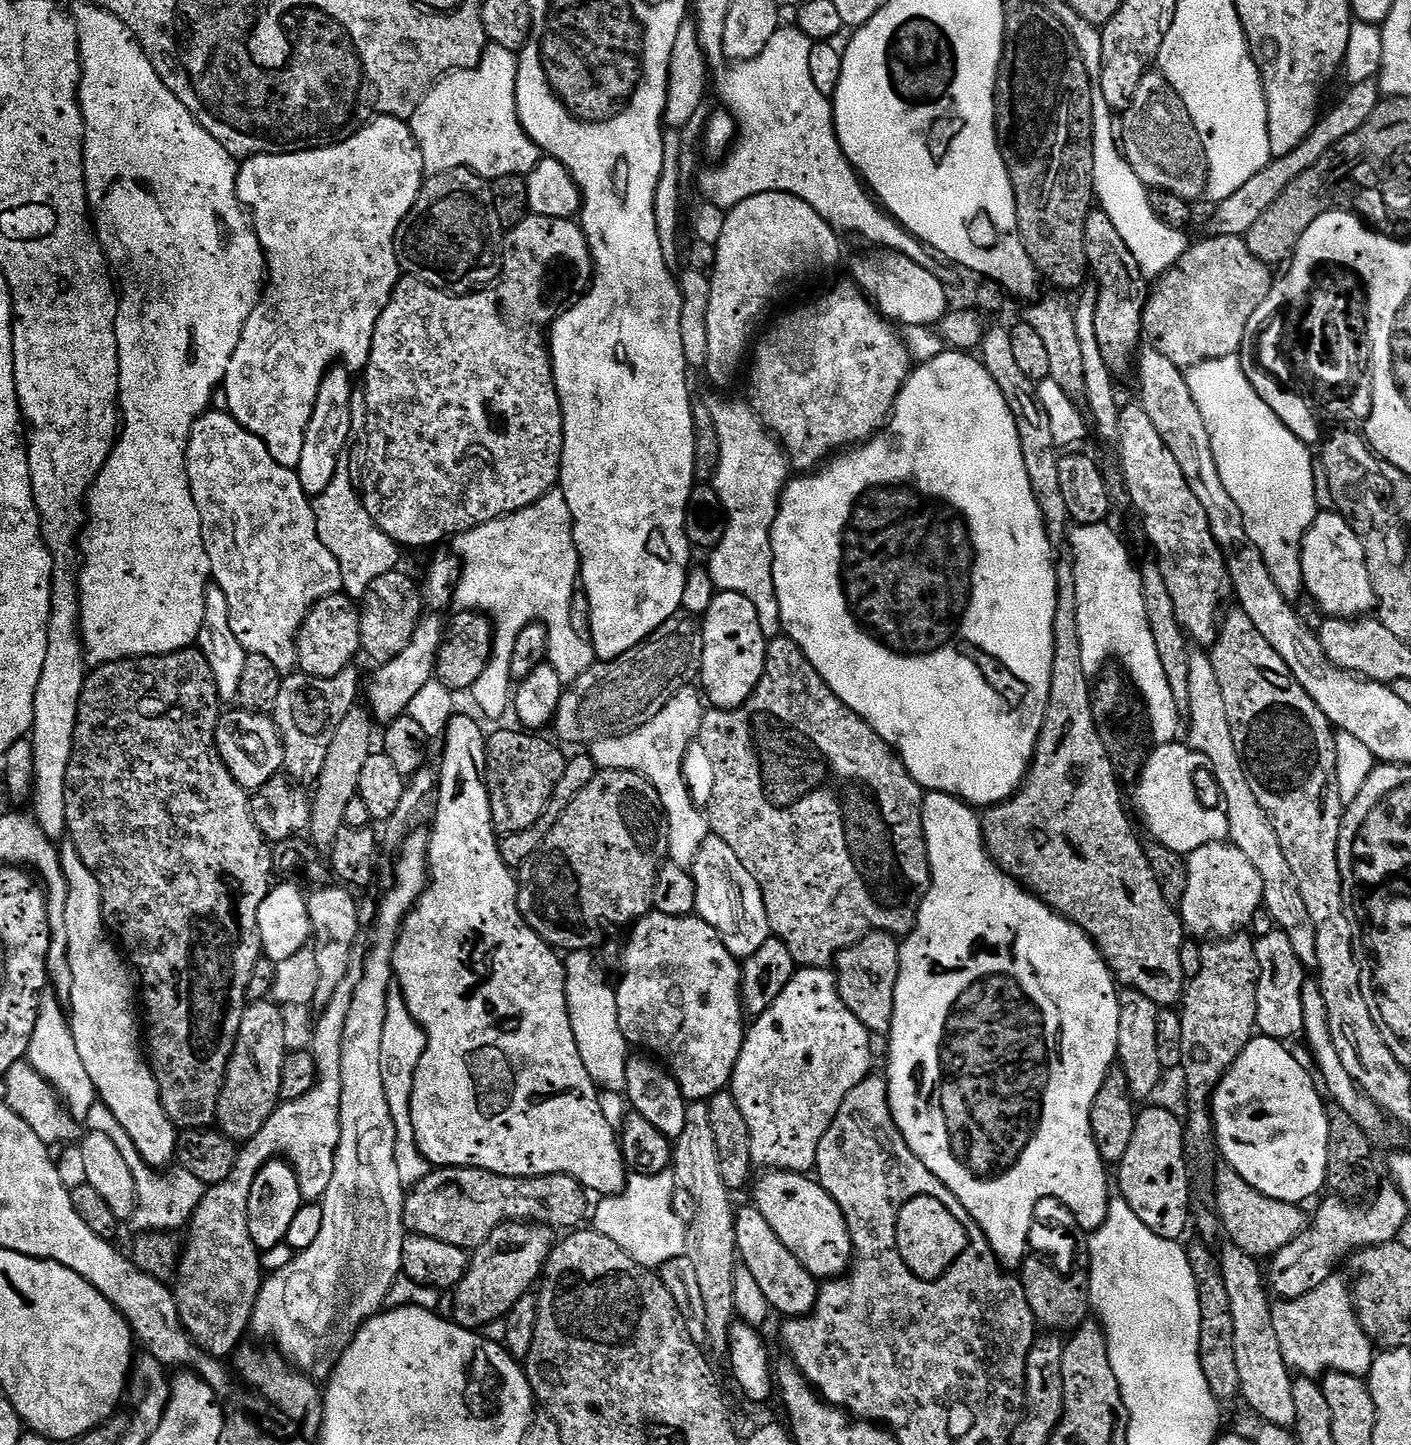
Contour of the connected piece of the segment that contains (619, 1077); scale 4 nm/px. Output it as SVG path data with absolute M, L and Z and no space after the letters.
M586 951L574 952L567 957L568 1013L572 1018L572 1029L582 1060L586 1062L586 1068L590 1070L596 1085L605 1093L623 1093L628 1086L630 1041L624 1035L620 1025L616 988L604 984L604 976L596 972L596 964L592 961L592 956L591 951Z

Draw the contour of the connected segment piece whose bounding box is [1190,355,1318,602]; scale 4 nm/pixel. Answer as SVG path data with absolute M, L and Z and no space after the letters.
M1234 355L1218 358L1217 360L1205 360L1204 363L1196 365L1190 372L1192 393L1202 410L1202 418L1206 418L1206 430L1210 430L1210 438L1216 446L1216 461L1222 474L1222 482L1226 482L1226 488L1230 490L1230 498L1234 498L1234 502L1238 502L1238 510L1242 510L1242 518L1246 518L1246 534L1250 534L1250 538L1254 541L1254 546L1258 546L1258 550L1262 550L1262 558L1266 558L1266 566L1270 570L1274 582L1278 582L1278 588L1282 590L1282 594L1288 600L1296 602L1299 601L1300 592L1302 596L1305 591L1304 570L1302 568L1302 541L1318 515L1318 507L1316 508L1316 470L1318 474L1318 468L1317 465L1316 468L1312 465L1313 449L1309 445L1302 443L1291 429L1280 420L1279 414L1275 409L1260 396L1260 392L1256 389L1255 384L1252 383L1252 377L1246 371L1245 365L1244 368L1240 365L1240 359L1239 355Z

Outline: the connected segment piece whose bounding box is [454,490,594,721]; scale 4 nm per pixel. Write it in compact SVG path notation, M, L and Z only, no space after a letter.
M553 490L547 492L543 498L538 502L534 502L530 506L526 506L522 510L512 512L508 516L499 516L497 520L491 520L485 524L480 524L476 528L470 529L468 532L461 532L459 536L455 537L454 549L455 555L462 563L462 573L460 581L456 583L454 589L454 604L457 609L474 612L477 610L483 610L484 614L492 621L494 625L494 655L491 662L489 662L486 670L484 671L484 678L482 681L482 689L484 688L484 700L489 704L485 708L484 712L490 719L499 721L504 713L498 709L498 706L504 703L504 687L510 684L510 675L512 670L512 655L514 654L514 646L518 642L518 638L524 630L531 624L544 624L548 628L548 638L550 641L550 663L552 667L560 671L560 675L564 677L565 681L575 681L577 676L583 674L586 669L592 667L594 663L594 649L587 639L584 640L578 633L572 632L572 595L575 594L576 588L578 592L578 581L580 580L580 555L576 549L576 526L572 520L572 510L570 508L570 502L567 495L563 491Z

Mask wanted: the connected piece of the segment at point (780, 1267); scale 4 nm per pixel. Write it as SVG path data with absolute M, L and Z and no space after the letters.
M755 1206L744 1208L740 1213L735 1213L736 1226L736 1251L743 1267L746 1267L758 1280L763 1294L768 1299L769 1306L776 1312L780 1311L784 1318L807 1316L817 1306L818 1280L802 1266L778 1234L766 1222L766 1218L760 1209Z

